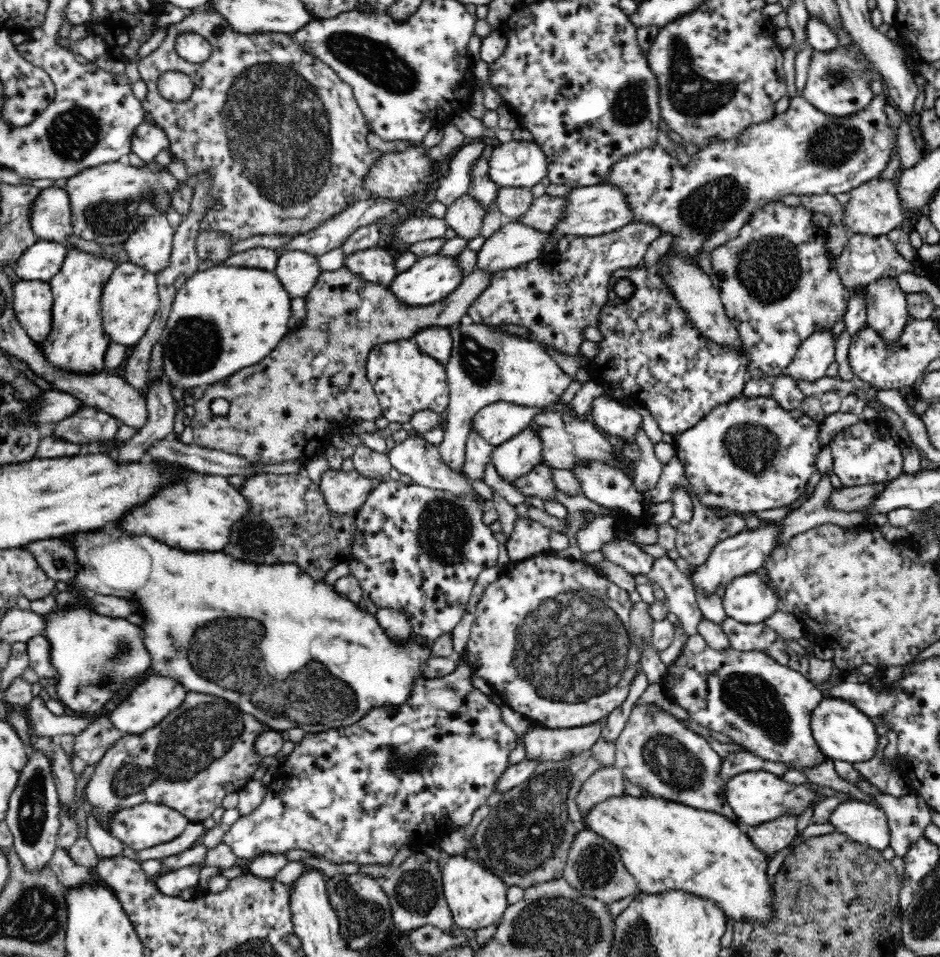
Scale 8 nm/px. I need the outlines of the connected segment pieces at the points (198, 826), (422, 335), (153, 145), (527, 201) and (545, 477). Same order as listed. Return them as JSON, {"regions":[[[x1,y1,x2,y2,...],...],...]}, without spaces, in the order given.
{"regions":[[[192,822,188,824,184,833,180,834,175,840,140,850,138,851,138,857,142,859,142,862,150,859,164,860,166,857,175,856,194,848,198,842,202,841,205,834,206,829,202,823]],[[430,327,415,334,412,340,419,346,420,351,446,366,452,354,452,336,448,327]],[[144,122,134,130,130,150,145,162,152,161,162,150,170,149,170,139,164,129]],[[531,187,497,188,497,204,506,221,516,221,518,218,522,218,528,212,528,208,532,206,534,198]],[[540,462,531,472,526,476,514,479,509,485,509,490,518,488,518,492,522,493,524,497,538,496,543,502,554,499,554,490,556,485,552,481,553,468,547,462]]]}

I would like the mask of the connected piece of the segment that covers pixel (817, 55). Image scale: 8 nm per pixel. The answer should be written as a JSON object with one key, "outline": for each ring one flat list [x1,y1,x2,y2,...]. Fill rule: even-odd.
{"outline":[[839,45,827,53,815,50,808,67,802,96,824,114,834,117,850,117,850,114,864,110,872,102,874,94,870,84,877,77,876,74,864,71,860,66,860,61,850,54,844,45]]}

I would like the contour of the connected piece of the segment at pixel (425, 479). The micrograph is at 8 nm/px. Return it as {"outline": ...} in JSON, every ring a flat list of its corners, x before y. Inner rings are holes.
{"outline":[[409,436,403,442,396,443,387,452,387,456,392,464,392,468,397,470,400,475,408,475,412,482,414,481,433,489,445,490,454,495,464,495,464,497,466,495,478,496,466,478,452,471,444,464,438,447,430,444,424,438]]}

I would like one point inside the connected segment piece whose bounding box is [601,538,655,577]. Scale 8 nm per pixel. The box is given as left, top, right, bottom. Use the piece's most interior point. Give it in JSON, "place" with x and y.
{"place":[627,554]}

